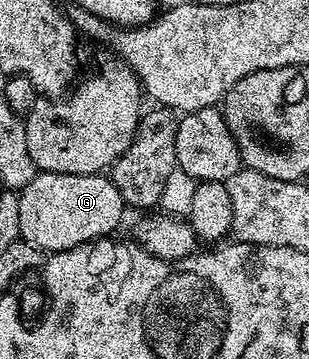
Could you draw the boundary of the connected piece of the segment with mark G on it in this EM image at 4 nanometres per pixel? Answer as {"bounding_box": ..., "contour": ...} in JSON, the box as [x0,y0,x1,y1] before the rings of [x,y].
{"bounding_box":[18,172,124,252],"contour":[[[39,172],[32,184],[18,194],[18,232],[23,242],[30,242],[44,252],[71,250],[85,242],[113,235],[122,222],[124,203],[116,184],[102,174],[48,174]]]}

